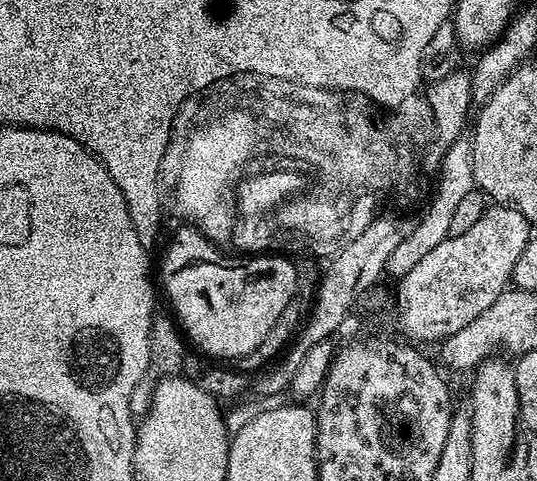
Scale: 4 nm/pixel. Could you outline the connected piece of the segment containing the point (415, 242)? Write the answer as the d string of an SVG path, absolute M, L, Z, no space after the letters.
M465 136L457 139L452 143L441 157L437 170L437 186L432 194L427 206L424 208L421 216L416 219L417 224L411 232L411 236L402 241L396 247L394 253L388 259L386 273L395 275L395 278L405 276L416 262L428 253L435 250L440 242L443 242L449 236L452 215L455 214L456 207L459 206L464 195L474 191L476 184L474 182L474 172L471 166L471 150L473 149L472 141Z

